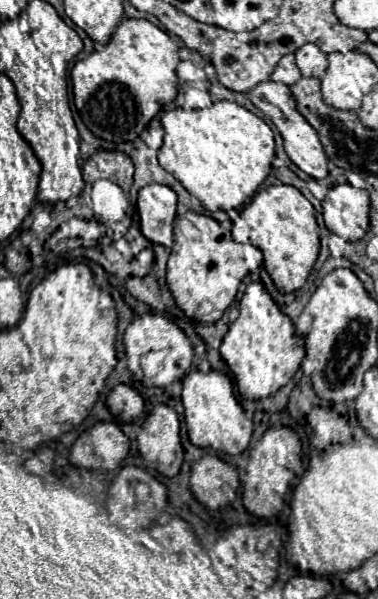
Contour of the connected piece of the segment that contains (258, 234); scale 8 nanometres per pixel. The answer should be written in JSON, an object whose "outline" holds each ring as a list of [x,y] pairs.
{"outline":[[[272,185],[258,191],[234,221],[232,239],[250,243],[264,253],[264,267],[280,293],[300,289],[320,251],[320,227],[312,203],[292,185]]]}

